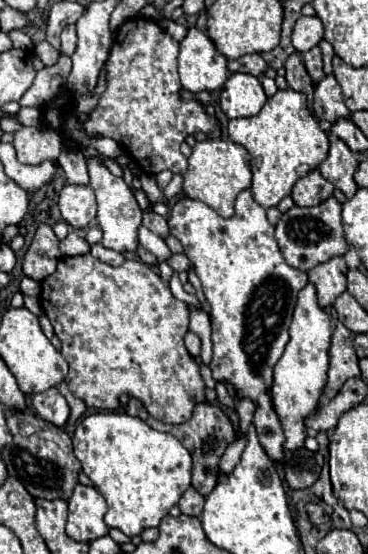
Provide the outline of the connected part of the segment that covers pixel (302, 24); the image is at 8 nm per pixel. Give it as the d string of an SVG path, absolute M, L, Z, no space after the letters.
M301 16L293 28L293 46L297 52L307 52L323 40L323 24L317 16Z

